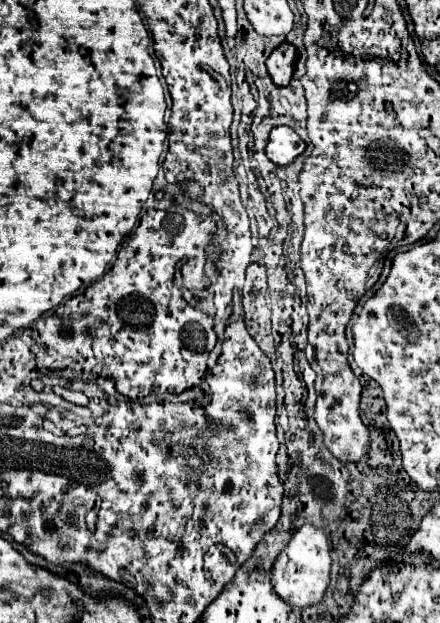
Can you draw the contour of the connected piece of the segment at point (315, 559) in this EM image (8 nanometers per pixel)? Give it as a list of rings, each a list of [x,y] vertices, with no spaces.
[[[303,524],[291,540],[285,544],[277,560],[271,568],[271,584],[275,592],[293,606],[309,606],[323,600],[323,594],[329,586],[329,570],[331,570],[331,558],[329,558],[329,542],[323,532],[323,528],[315,524]]]

